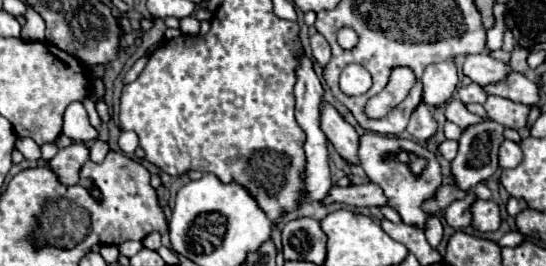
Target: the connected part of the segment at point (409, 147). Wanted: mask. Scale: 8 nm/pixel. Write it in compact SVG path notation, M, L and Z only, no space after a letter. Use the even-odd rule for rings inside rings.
M365 132L363 136L359 136L359 166L365 170L367 178L383 190L383 194L387 198L387 204L401 216L403 224L425 230L427 218L431 214L425 212L421 206L423 206L425 200L433 198L435 192L443 184L441 164L437 160L437 156L427 146L421 146L413 140L403 140L403 138L395 138L395 136ZM415 156L423 156L427 160L427 164L425 164L425 168L419 176L415 176L411 166L409 166Z

